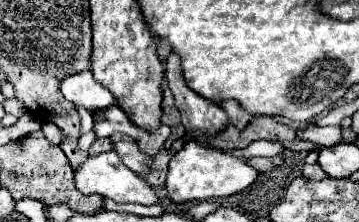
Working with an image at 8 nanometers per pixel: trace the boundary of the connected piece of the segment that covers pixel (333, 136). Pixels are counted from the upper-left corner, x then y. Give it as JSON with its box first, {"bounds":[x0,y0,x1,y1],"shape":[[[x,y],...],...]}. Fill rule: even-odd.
{"bounds":[296,125,342,147],"shape":[[[308,125],[306,129],[296,129],[296,137],[304,139],[304,141],[312,141],[312,143],[316,143],[320,147],[332,147],[332,145],[342,141],[340,127],[316,127],[316,125]]]}

